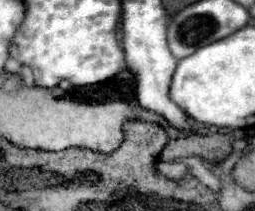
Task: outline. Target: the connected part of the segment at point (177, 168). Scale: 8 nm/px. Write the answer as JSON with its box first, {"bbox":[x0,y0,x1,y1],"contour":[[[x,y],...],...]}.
{"bbox":[157,163,187,179],"contour":[[[159,163],[157,165],[157,169],[165,175],[165,177],[169,177],[169,179],[179,179],[179,177],[183,177],[185,173],[187,173],[187,167],[185,165],[181,165],[181,163]]]}

